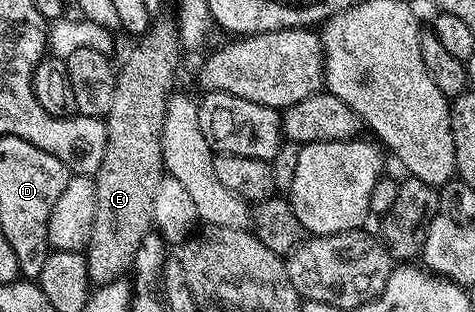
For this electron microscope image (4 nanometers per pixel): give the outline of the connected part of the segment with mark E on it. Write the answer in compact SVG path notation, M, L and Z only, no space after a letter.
M156 21L147 33L136 41L139 43L128 52L123 67L118 67L115 76L113 104L109 107L105 119L105 156L101 160L101 168L93 176L97 184L97 209L93 211L93 232L89 236L89 244L85 251L89 280L95 288L122 279L134 267L137 248L141 248L141 240L145 240L145 236L155 225L154 205L158 189L165 177L161 128L167 111L167 99L176 89L175 73L179 70L179 50L181 51L176 23L158 22Z

